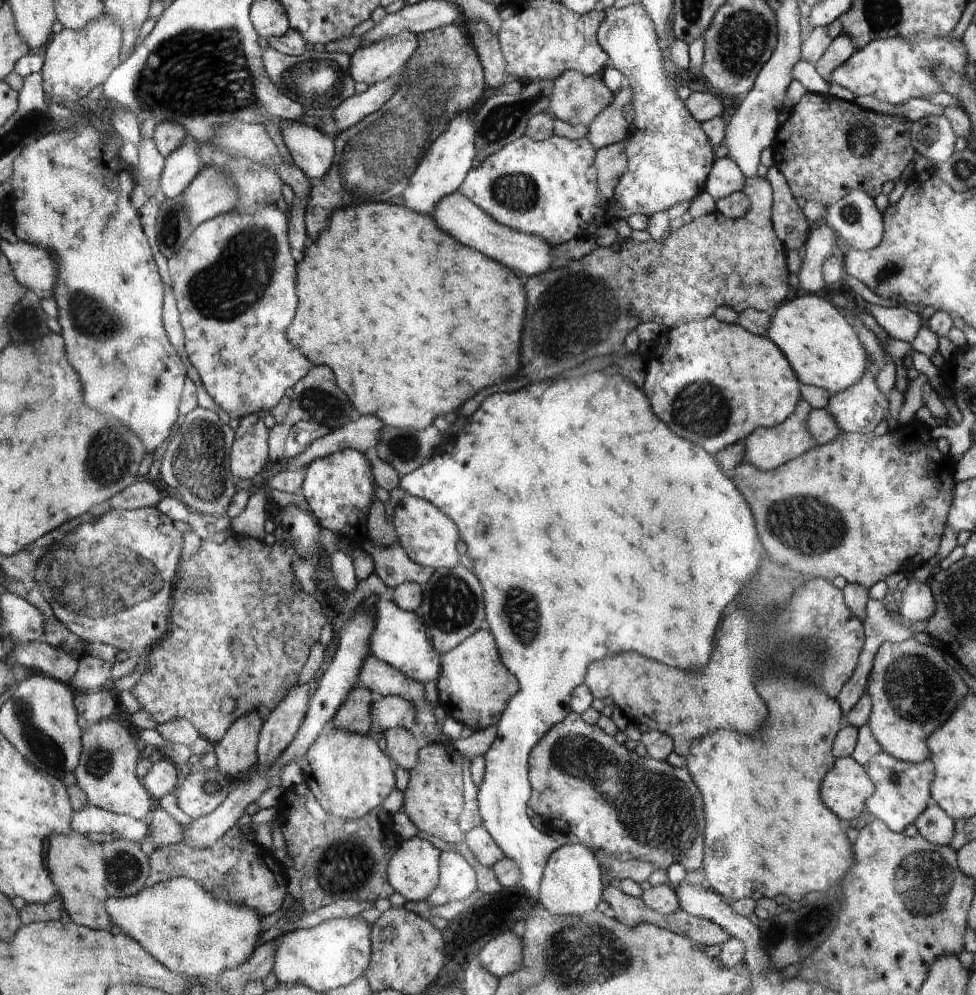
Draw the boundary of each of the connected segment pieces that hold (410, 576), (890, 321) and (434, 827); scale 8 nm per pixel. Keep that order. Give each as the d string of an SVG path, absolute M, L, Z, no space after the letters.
M366 540L363 542L363 549L372 556L375 573L390 588L402 583L416 583L423 586L435 571L432 567L413 563L398 542L383 547Z
M860 301L862 308L882 326L888 337L911 343L919 333L922 317L905 306L884 307Z
M428 743L418 751L416 766L409 770L409 783L403 790L405 794L402 811L417 826L418 830L440 838L442 842L460 844L466 834L459 827L459 816L463 811L462 758L454 760L450 754L442 754L446 745Z

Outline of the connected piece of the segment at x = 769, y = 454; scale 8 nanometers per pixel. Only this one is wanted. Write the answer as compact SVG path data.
M806 400L800 401L800 410L792 414L792 418L784 421L784 426L773 426L770 428L759 427L745 440L745 458L748 463L752 463L763 472L774 471L786 464L788 461L807 453L816 444L811 431L807 428L807 420L810 417L811 403Z

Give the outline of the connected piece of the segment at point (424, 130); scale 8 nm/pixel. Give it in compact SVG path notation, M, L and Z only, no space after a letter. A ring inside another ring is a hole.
M458 23L435 28L420 34L420 50L411 56L412 62L406 66L407 78L396 89L395 96L375 113L364 117L354 126L337 134L335 140L335 162L328 174L312 184L305 208L305 223L308 233L306 244L312 244L322 230L328 226L330 214L336 208L362 202L386 202L394 196L400 196L410 184L411 176L422 164L427 150L447 130L448 124L460 113L470 112L476 100L484 92L482 66L466 34L458 28ZM428 64L428 68L420 68Z

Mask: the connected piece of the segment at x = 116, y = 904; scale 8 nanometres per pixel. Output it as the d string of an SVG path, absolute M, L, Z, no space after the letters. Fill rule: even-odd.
M174 877L148 887L131 897L111 898L104 902L111 916L110 928L136 939L148 953L160 958L168 970L192 979L216 978L225 970L244 962L260 943L262 915L244 907L232 907L204 889L202 884L188 877Z

